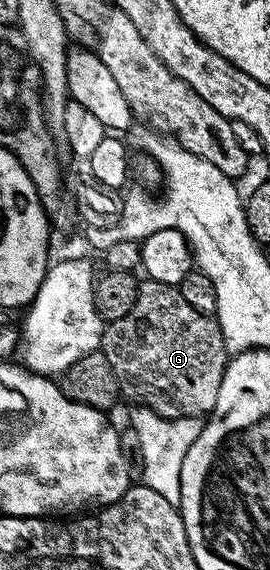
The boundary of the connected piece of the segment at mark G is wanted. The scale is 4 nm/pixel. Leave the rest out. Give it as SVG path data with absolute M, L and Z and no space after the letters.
M144 278L139 284L137 301L133 305L133 309L129 309L129 313L125 313L125 317L110 320L104 326L101 350L117 377L122 398L124 400L132 399L132 404L145 406L153 413L157 413L166 419L199 419L200 417L210 416L211 411L217 405L217 393L221 393L221 377L225 373L229 362L225 339L222 336L217 319L205 313L197 313L197 309L193 309L193 305L189 305L189 301L185 301L185 297L181 297L178 286L148 278Z

